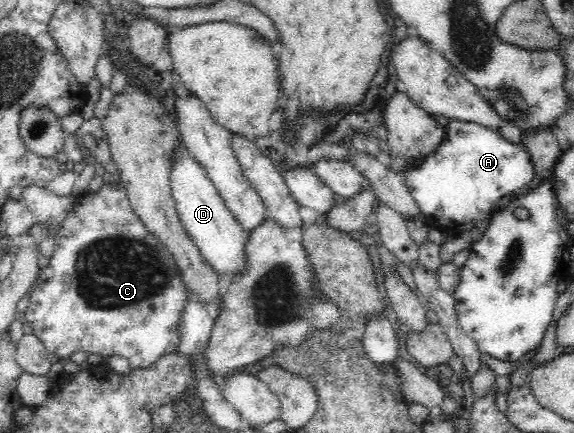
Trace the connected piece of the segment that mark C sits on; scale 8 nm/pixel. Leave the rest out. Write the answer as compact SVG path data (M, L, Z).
M104 183L97 192L78 196L59 228L57 248L50 257L49 266L40 269L37 282L29 293L31 304L22 315L45 350L62 360L79 350L88 355L119 355L129 360L132 369L150 368L164 354L178 350L179 321L188 293L172 254L147 231L130 206L124 184Z

